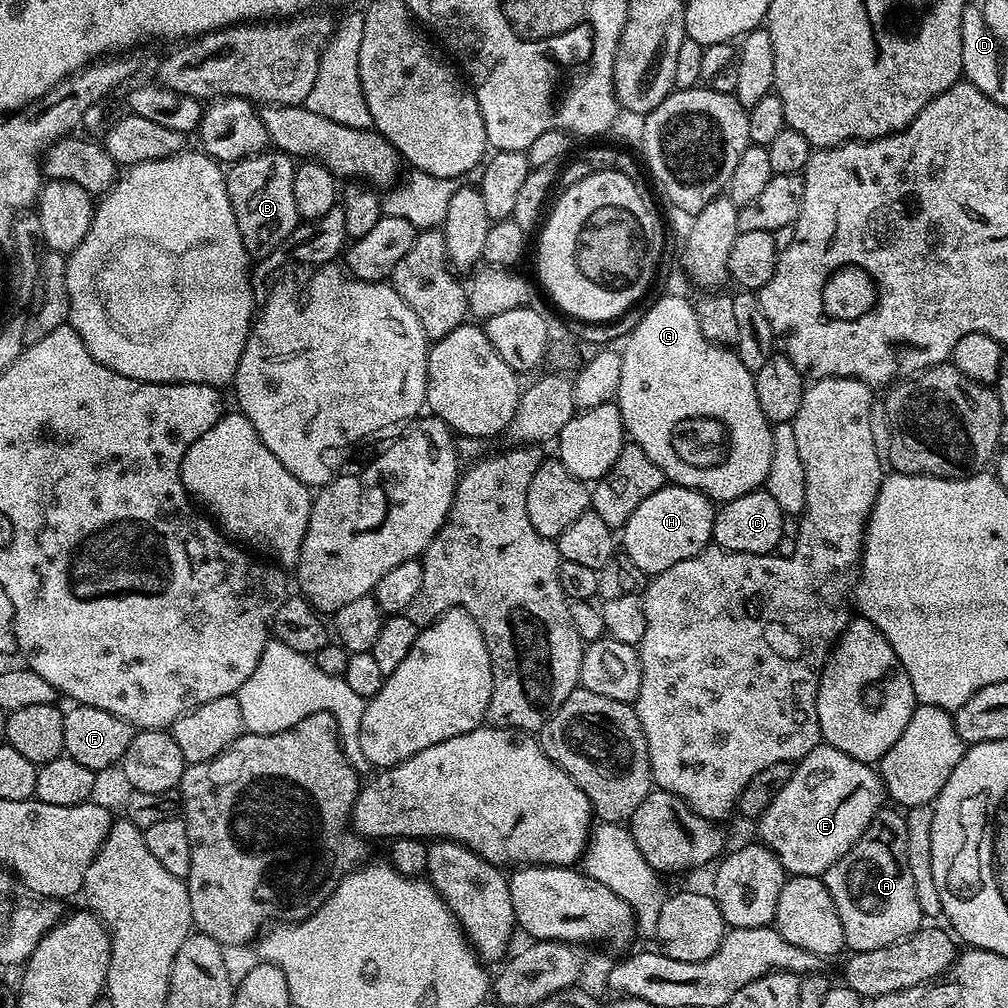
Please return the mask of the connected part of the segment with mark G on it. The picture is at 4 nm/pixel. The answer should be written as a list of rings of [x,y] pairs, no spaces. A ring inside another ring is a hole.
[[[661,295],[652,303],[622,344],[622,382],[618,382],[614,403],[620,408],[627,439],[646,450],[646,455],[662,470],[665,481],[694,488],[713,502],[757,491],[768,479],[774,446],[773,425],[762,414],[762,406],[758,406],[755,375],[742,366],[742,358],[731,347],[711,344],[706,334],[698,330],[691,299],[668,295]]]

